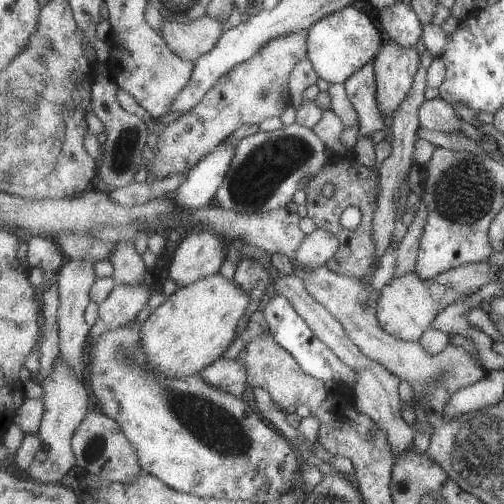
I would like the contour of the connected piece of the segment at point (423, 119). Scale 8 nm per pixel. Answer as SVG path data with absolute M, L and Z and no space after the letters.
M438 96L426 100L420 108L420 124L432 131L456 133L460 131L461 122L457 118L456 108Z

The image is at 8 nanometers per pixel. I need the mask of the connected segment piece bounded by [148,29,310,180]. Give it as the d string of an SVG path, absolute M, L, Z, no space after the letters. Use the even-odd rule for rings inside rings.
M309 29L272 38L252 59L237 64L224 74L193 110L169 123L157 139L155 160L149 173L155 180L189 172L216 146L246 124L261 124L271 116L281 116L291 105L290 76L303 59L309 59Z

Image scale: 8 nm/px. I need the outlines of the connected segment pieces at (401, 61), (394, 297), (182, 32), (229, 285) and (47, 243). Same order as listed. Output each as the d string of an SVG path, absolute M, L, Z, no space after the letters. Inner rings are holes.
M389 39L381 46L374 63L378 84L377 100L383 114L391 114L395 118L400 104L412 91L421 59L415 47L404 47Z
M485 261L482 263L462 264L437 274L435 278L423 280L415 271L403 276L393 276L382 288L378 302L380 325L393 336L404 341L417 341L432 326L441 311L460 299L476 293L480 288L495 280L500 266Z
M207 14L190 23L167 21L162 35L181 58L196 61L211 52L223 34L223 22Z
M220 273L178 288L152 311L142 326L142 347L148 356L149 367L176 379L200 374L215 363L238 336L249 303L249 293L234 278L226 278Z
M29 237L25 260L32 268L37 266L43 272L57 272L61 266L60 245L53 237Z

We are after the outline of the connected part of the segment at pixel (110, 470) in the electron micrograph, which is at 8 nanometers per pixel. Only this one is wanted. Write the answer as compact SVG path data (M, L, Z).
M90 412L78 426L72 447L81 468L113 482L130 483L143 473L140 456L119 422L103 412Z

